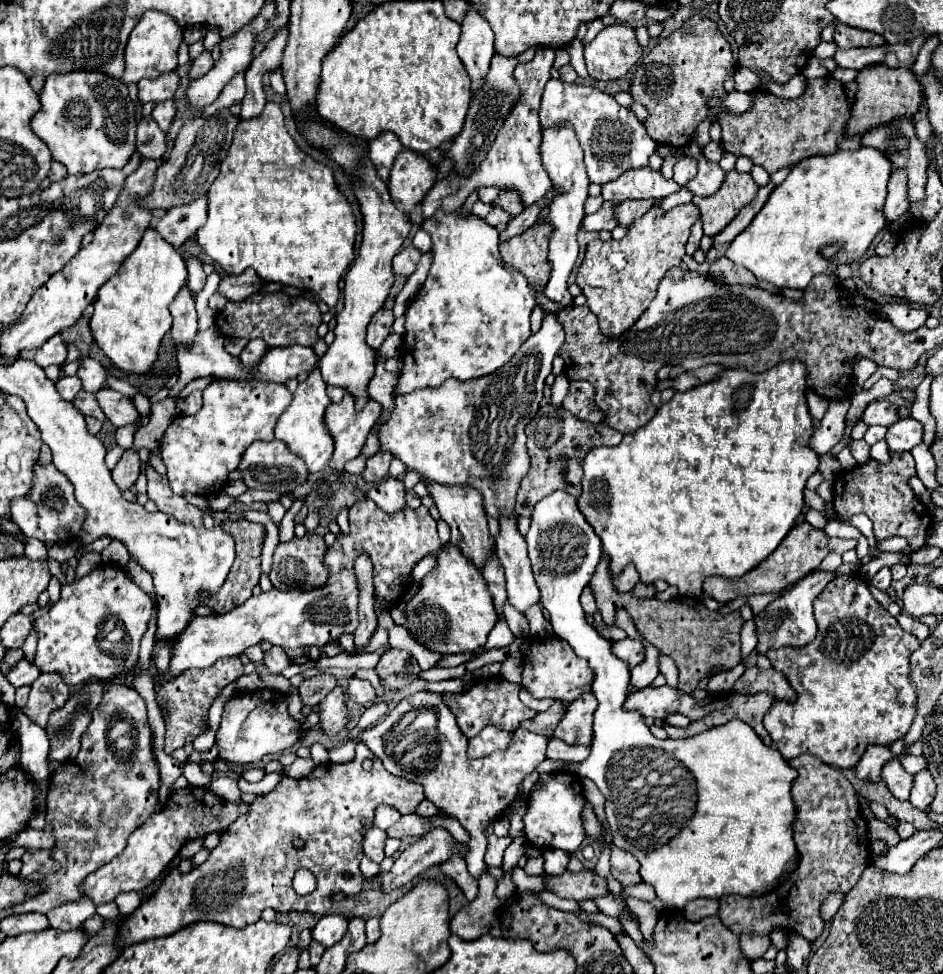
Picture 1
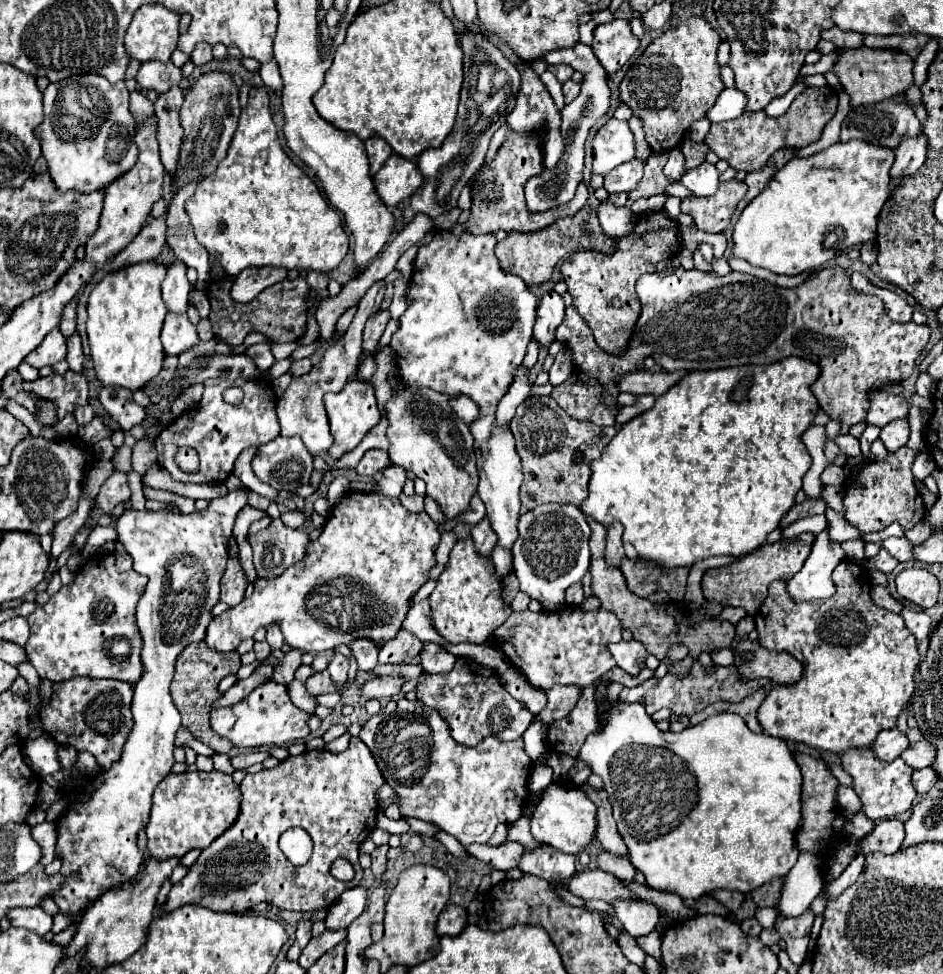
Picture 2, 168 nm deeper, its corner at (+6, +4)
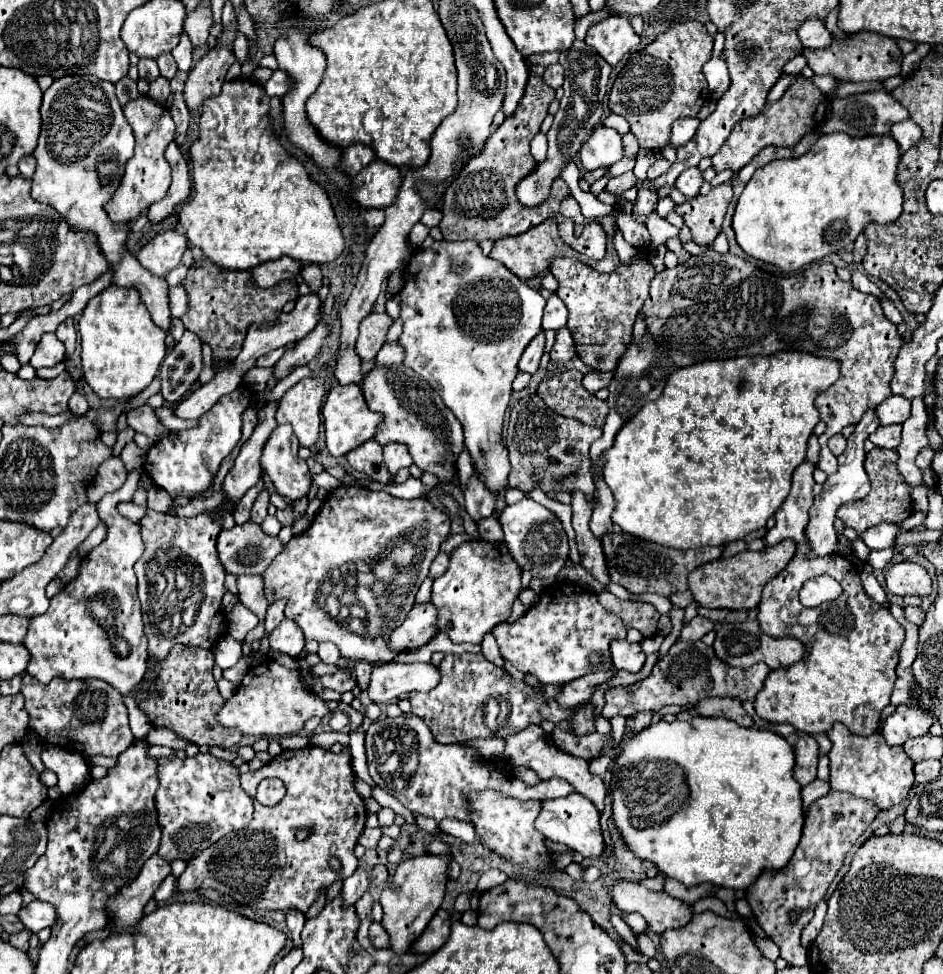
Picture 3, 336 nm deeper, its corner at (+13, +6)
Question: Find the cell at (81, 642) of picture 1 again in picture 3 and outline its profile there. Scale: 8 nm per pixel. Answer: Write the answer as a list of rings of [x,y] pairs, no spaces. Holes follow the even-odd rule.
[[[135,468],[129,472],[127,482],[111,492],[105,494],[99,504],[97,504],[97,514],[101,524],[107,526],[107,536],[105,540],[95,546],[85,558],[80,562],[79,572],[75,580],[71,580],[59,594],[51,598],[51,606],[47,614],[31,618],[29,632],[25,636],[25,648],[31,652],[31,664],[27,666],[27,674],[39,676],[43,684],[51,682],[53,678],[65,678],[65,680],[89,680],[97,678],[107,684],[111,684],[115,690],[119,690],[125,698],[125,706],[129,708],[129,720],[131,720],[131,732],[135,738],[145,738],[151,730],[151,724],[147,716],[137,708],[137,702],[127,696],[129,690],[139,684],[147,672],[147,638],[143,634],[143,620],[141,620],[141,606],[137,598],[137,576],[135,576],[135,562],[143,554],[143,542],[141,542],[141,532],[135,522],[129,522],[117,512],[119,502],[129,502],[137,490],[137,482],[141,476],[141,468]]]

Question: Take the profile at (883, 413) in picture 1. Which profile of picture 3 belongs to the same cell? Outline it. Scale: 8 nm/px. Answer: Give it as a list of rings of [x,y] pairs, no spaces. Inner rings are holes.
[[[889,396],[883,404],[877,406],[877,416],[883,426],[903,424],[911,416],[911,400],[903,396]]]

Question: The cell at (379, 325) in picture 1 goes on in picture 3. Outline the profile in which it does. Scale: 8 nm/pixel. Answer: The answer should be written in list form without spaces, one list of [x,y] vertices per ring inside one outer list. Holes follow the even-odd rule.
[[[369,314],[359,326],[359,338],[355,342],[355,350],[363,362],[375,360],[377,352],[385,344],[385,336],[393,320],[387,314]]]

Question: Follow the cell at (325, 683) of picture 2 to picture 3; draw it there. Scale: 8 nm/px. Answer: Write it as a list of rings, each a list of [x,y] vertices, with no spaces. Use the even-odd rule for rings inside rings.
[[[337,670],[333,674],[321,676],[321,686],[337,690],[337,692],[343,694],[343,692],[349,692],[349,690],[355,688],[355,680],[353,680],[353,676],[347,670]]]

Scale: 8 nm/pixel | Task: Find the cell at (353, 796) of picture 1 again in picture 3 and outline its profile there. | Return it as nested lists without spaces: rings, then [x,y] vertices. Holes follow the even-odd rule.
[[[313,744],[301,750],[285,750],[263,768],[241,774],[241,788],[255,802],[253,820],[245,828],[223,836],[203,854],[191,860],[187,864],[187,870],[179,878],[177,888],[181,892],[193,892],[195,888],[213,888],[213,890],[219,890],[221,894],[231,896],[239,904],[255,904],[257,908],[263,908],[263,910],[283,910],[283,912],[295,908],[305,914],[309,906],[315,902],[319,888],[329,888],[331,882],[337,878],[345,880],[359,866],[359,860],[355,858],[353,848],[365,828],[365,804],[363,804],[363,798],[355,792],[353,776],[355,772],[353,772],[351,754],[347,748],[341,754],[333,754],[331,750],[325,750]],[[263,778],[279,778],[285,782],[287,794],[275,808],[263,806],[255,800],[255,788]],[[299,826],[313,828],[313,834],[305,842],[295,840],[295,830]],[[333,856],[341,862],[341,870],[331,870],[329,860]]]

